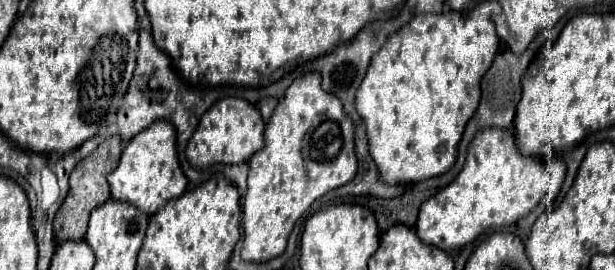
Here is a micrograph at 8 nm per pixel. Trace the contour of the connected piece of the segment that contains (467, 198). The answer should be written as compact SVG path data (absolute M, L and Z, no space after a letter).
M480 130L468 146L462 172L444 190L420 206L416 232L422 242L442 250L470 244L482 230L514 224L524 218L546 194L548 172L538 158L522 156L510 130Z

